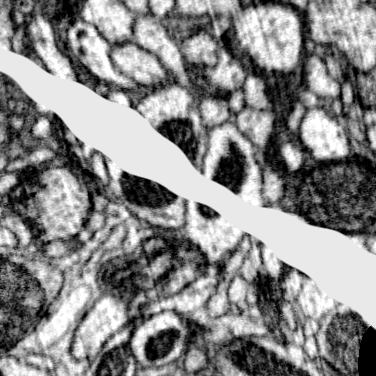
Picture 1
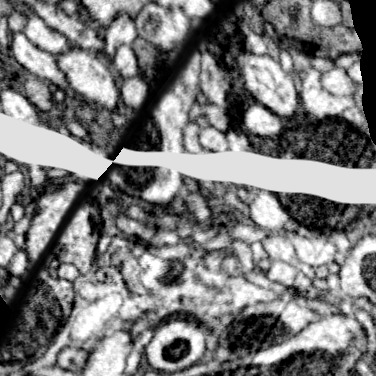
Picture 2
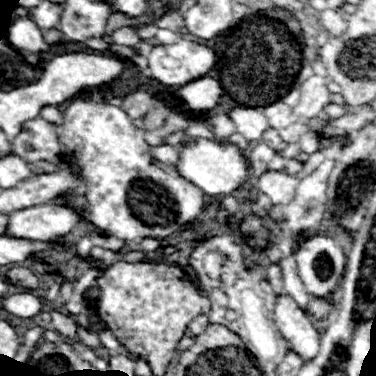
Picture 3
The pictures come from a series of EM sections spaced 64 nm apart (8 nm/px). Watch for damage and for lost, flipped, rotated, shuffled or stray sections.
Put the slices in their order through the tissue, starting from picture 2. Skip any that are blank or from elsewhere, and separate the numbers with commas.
2, 3, 1

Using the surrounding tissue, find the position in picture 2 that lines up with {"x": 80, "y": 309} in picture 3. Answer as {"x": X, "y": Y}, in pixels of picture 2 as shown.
{"x": 37, "y": 187}

